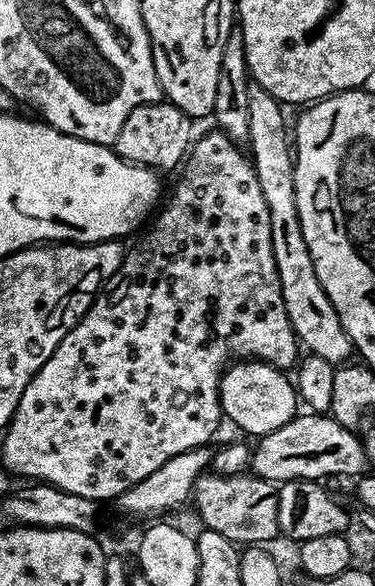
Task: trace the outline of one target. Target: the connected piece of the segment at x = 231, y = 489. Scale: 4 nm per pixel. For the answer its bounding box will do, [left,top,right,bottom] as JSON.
[192,472,279,544]

